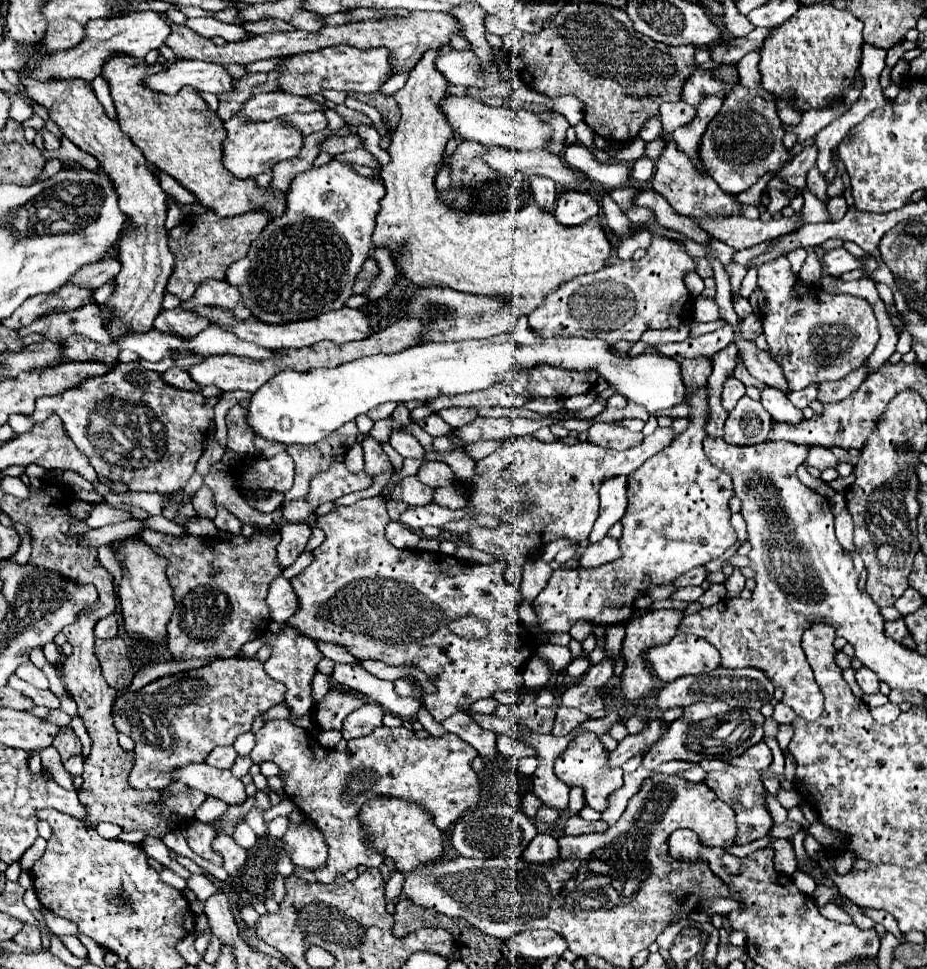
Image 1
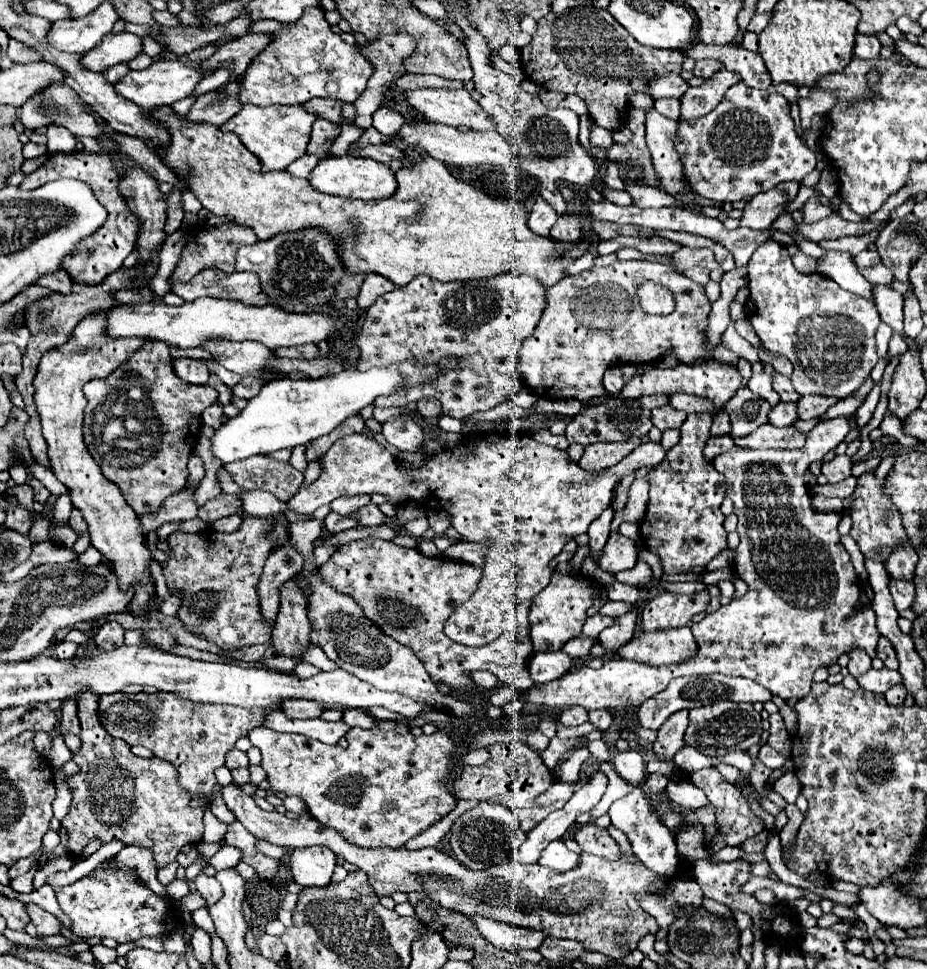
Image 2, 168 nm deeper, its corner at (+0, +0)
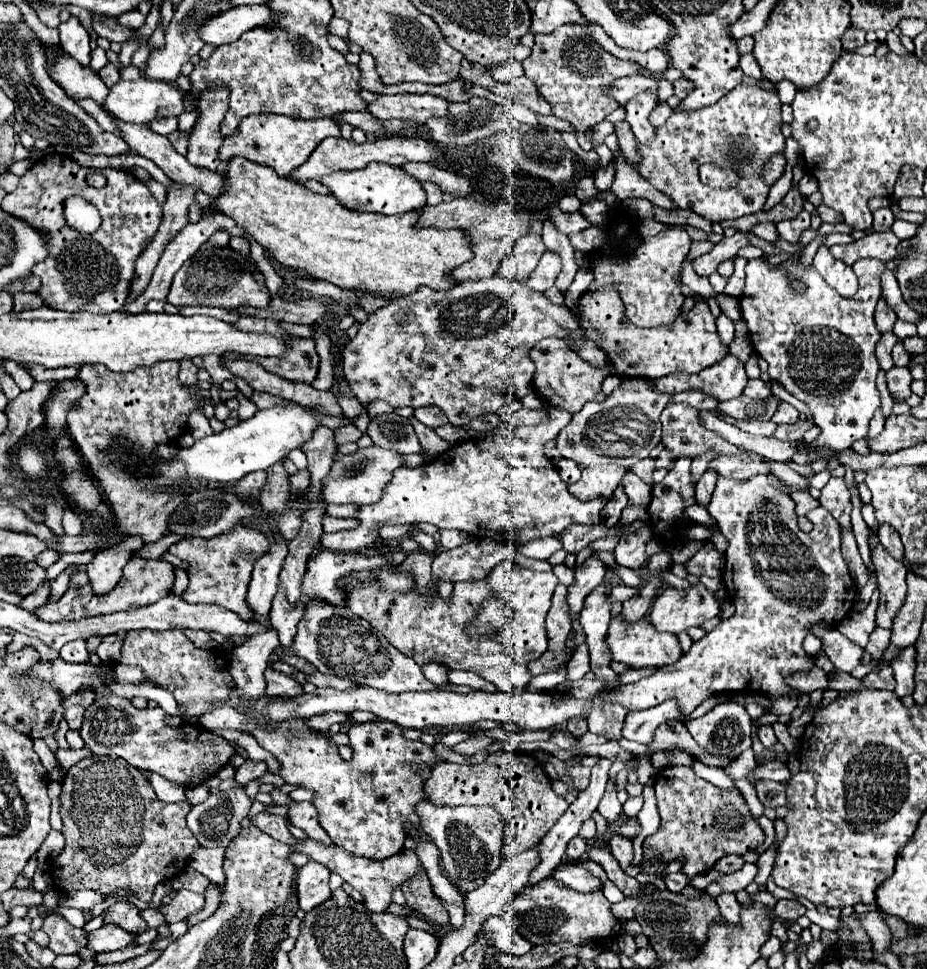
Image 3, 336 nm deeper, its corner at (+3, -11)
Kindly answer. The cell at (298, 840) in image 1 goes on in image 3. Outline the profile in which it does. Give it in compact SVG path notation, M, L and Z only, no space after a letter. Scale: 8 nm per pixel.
M308 862L298 868L298 902L304 912L314 910L332 896L328 880L330 872L324 866L318 866L318 862Z

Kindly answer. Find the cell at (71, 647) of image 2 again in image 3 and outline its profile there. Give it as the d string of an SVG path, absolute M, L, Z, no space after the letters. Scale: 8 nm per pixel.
M82 640L68 642L68 644L60 650L60 658L66 660L66 662L74 662L74 664L88 662L88 648L86 648L86 642L82 642Z

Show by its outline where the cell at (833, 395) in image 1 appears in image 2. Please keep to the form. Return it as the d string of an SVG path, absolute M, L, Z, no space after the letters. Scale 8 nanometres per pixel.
M805 395L799 399L799 419L815 419L821 417L831 405L837 403L837 397L825 395Z

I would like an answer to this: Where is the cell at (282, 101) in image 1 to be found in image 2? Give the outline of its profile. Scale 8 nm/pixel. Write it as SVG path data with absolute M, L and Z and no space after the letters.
M311 99L311 101L303 103L303 107L309 113L313 113L313 115L317 115L321 119L327 119L331 123L339 123L341 121L343 103L339 103L337 99Z

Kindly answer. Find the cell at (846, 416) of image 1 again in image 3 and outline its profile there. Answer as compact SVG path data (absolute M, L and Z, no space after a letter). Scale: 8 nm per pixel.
M744 452L740 456L716 456L708 464L708 470L714 470L718 476L730 476L736 482L746 482L756 474L764 474L766 462L758 454Z

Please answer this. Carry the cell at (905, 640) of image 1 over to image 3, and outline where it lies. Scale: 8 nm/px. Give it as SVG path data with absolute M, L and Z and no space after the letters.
M886 666L886 670L878 670L878 672L870 672L862 684L866 688L878 688L878 690L894 690L896 682L894 682L894 674L892 674L892 668Z

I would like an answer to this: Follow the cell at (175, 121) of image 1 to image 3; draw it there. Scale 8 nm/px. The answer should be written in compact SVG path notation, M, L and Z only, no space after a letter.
M232 158L224 168L226 192L216 200L222 214L234 218L234 222L244 228L258 244L262 244L262 248L266 248L282 266L302 270L318 280L328 280L344 290L362 288L386 298L412 294L420 286L446 290L456 284L448 280L448 272L472 258L470 244L466 242L466 234L462 230L416 228L414 224L418 222L418 212L384 216L350 210L332 196L314 194L304 186L298 186L298 182L292 178L282 178L274 170L244 158Z

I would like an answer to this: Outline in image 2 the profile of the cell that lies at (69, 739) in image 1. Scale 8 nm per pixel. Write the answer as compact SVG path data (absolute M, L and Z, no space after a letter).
M67 699L61 709L61 723L59 723L59 733L65 737L69 733L79 735L79 719L77 719L77 709L73 707L73 699Z

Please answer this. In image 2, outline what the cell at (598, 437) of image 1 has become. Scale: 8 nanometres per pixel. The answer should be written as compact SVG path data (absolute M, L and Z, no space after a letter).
M629 437L617 443L591 443L585 447L585 453L581 455L579 465L593 471L611 467L619 463L625 455L629 455L629 451L633 451L633 447L637 447L639 443L641 443L641 437Z

